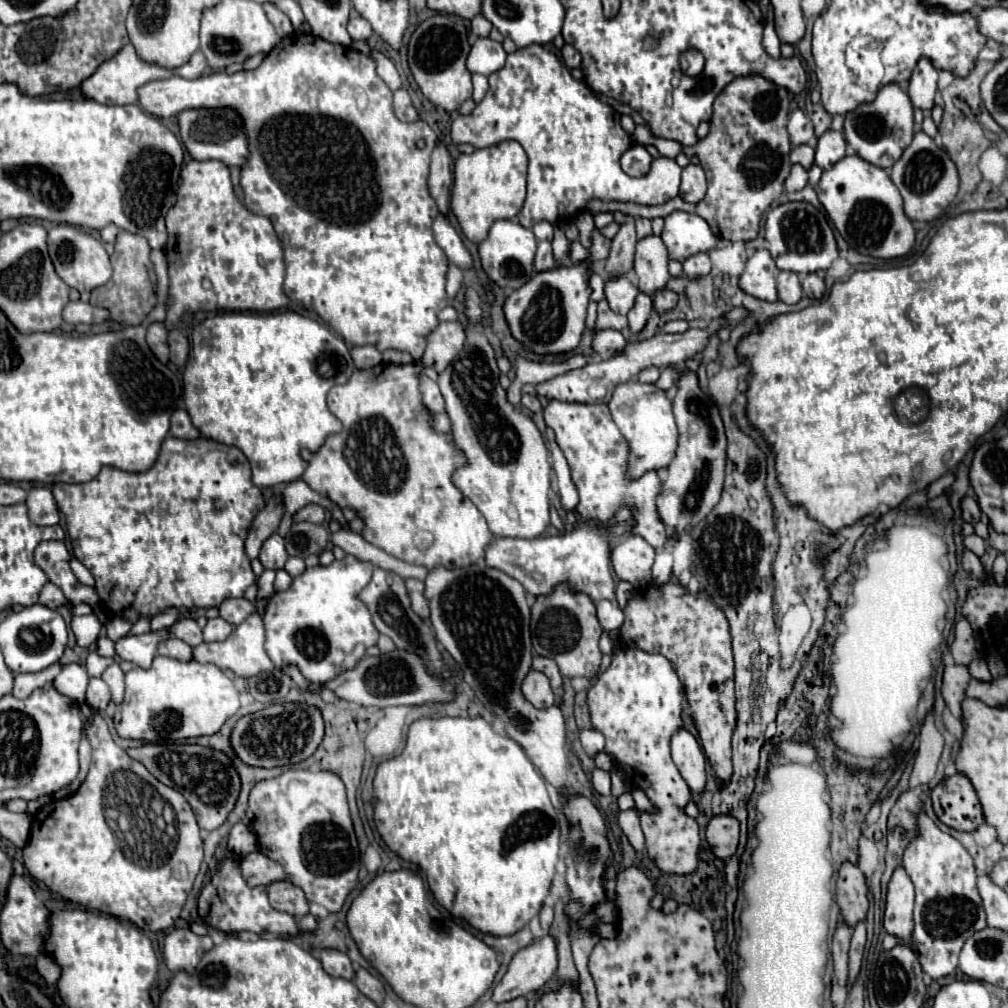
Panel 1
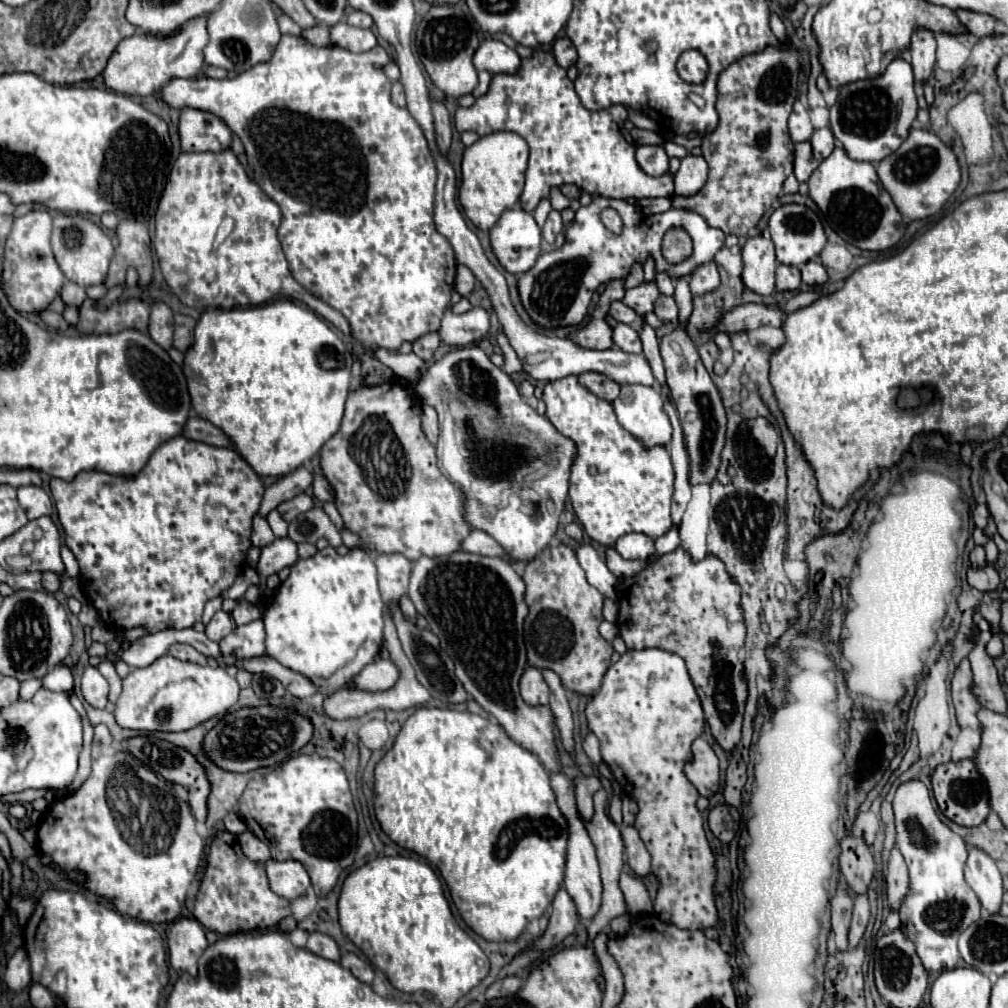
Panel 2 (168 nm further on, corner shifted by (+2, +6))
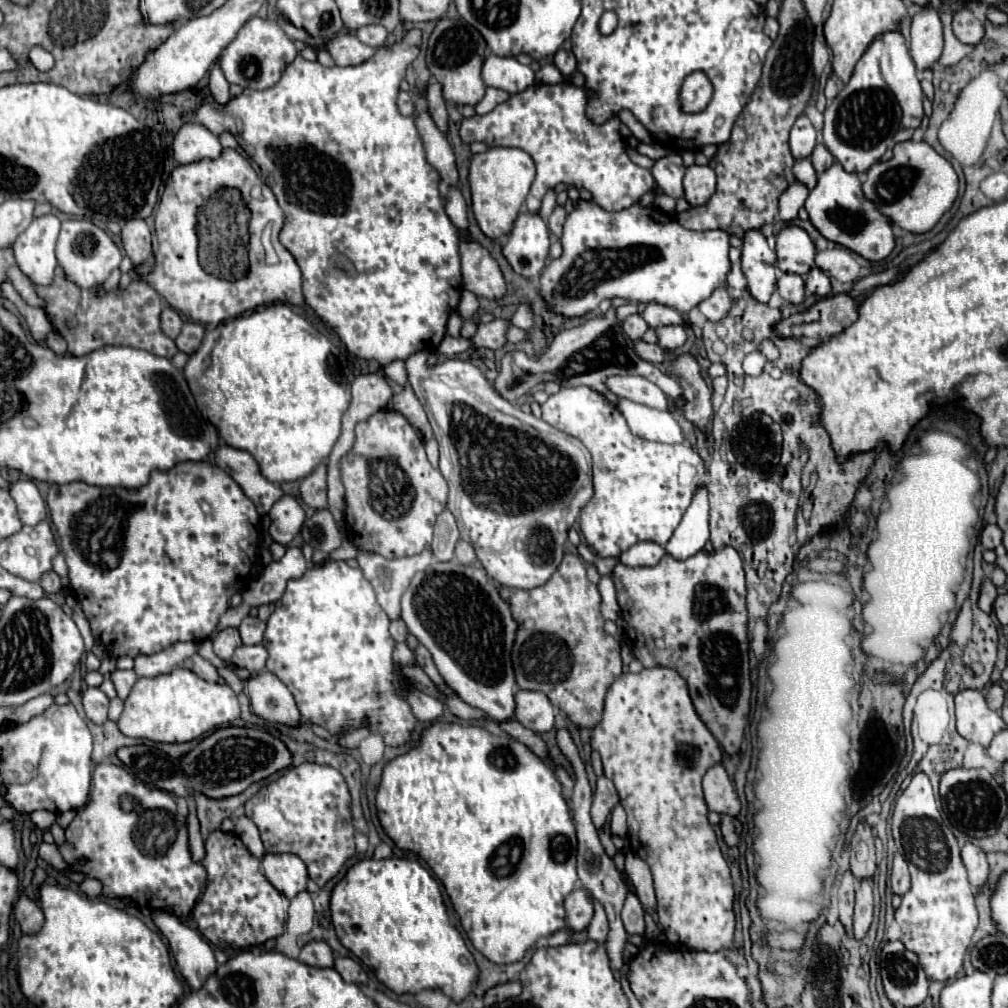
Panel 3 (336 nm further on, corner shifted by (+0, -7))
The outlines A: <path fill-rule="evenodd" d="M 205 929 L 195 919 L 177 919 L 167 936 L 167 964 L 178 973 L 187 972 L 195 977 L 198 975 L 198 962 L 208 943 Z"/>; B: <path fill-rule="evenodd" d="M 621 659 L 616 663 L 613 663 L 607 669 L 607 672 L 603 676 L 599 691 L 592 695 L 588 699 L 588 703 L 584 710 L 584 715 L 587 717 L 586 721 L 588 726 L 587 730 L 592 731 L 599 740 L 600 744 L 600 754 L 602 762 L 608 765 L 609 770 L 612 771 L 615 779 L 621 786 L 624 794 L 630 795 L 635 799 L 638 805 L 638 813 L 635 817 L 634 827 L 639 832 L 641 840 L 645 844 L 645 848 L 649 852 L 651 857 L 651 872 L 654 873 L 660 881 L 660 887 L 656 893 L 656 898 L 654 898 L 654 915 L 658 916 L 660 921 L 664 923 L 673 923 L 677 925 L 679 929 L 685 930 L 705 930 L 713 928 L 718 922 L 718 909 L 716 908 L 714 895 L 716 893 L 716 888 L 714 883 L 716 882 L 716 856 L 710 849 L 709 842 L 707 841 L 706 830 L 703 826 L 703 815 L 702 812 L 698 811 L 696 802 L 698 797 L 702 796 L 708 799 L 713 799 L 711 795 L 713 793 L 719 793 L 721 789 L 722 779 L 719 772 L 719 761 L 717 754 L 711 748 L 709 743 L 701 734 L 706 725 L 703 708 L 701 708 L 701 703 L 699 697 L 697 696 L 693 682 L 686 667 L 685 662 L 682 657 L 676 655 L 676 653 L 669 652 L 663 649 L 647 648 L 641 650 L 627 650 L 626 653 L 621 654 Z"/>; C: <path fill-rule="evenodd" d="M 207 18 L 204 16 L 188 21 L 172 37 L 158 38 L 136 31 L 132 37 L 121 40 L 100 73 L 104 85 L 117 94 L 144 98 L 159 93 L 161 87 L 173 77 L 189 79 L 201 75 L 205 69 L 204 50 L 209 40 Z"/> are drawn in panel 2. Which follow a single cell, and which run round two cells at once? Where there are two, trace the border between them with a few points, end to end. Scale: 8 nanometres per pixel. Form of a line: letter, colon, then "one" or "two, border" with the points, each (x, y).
A: one
B: two, border (700, 736), (691, 743), (691, 758), (682, 767), (683, 774), (700, 795)
C: one

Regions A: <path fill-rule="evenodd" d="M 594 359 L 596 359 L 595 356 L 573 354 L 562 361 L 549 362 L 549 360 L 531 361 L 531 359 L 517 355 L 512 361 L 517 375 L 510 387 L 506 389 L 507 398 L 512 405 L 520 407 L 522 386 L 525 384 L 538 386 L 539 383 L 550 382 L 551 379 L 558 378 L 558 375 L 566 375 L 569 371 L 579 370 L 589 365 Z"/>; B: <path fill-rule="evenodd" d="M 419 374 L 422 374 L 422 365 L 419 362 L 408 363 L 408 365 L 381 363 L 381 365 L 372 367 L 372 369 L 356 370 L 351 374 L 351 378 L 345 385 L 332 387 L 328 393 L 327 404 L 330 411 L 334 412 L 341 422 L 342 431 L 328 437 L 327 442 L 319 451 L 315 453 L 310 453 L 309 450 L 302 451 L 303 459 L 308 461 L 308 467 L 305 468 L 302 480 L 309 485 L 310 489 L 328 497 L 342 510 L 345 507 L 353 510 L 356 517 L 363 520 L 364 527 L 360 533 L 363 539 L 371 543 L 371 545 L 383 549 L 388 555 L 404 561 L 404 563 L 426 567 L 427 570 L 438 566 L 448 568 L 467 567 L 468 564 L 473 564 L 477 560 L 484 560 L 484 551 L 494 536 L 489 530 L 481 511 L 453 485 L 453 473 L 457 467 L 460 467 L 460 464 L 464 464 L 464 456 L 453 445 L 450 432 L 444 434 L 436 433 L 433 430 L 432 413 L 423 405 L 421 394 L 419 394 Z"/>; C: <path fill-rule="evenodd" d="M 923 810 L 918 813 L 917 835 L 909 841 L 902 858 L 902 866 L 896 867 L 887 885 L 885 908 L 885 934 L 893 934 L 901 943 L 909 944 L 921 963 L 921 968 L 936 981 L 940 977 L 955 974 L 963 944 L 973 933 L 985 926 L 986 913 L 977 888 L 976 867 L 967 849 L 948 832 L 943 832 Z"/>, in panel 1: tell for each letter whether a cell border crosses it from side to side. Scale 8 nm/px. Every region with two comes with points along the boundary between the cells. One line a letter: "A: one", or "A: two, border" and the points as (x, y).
A: one
B: one
C: two, border (902, 865), (912, 882), (915, 893), (909, 943)

